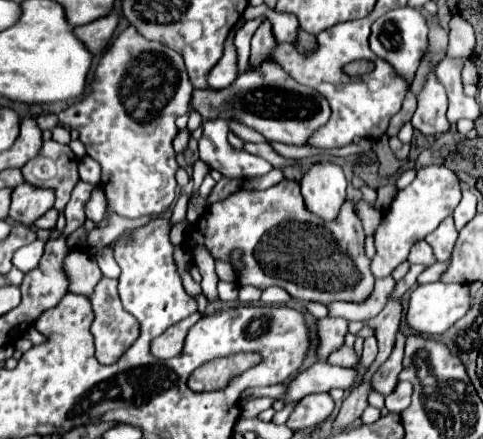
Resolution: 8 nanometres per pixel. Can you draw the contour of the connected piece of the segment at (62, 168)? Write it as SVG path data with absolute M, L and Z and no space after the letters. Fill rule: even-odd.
M53 139L43 143L43 147L35 159L21 167L25 183L31 183L33 187L41 187L41 189L53 189L55 191L55 209L63 211L65 205L69 203L69 195L71 195L75 183L79 181L79 175L77 175L79 159L69 149L69 145L59 145ZM35 159L53 159L53 177L51 179L39 179L33 173Z

